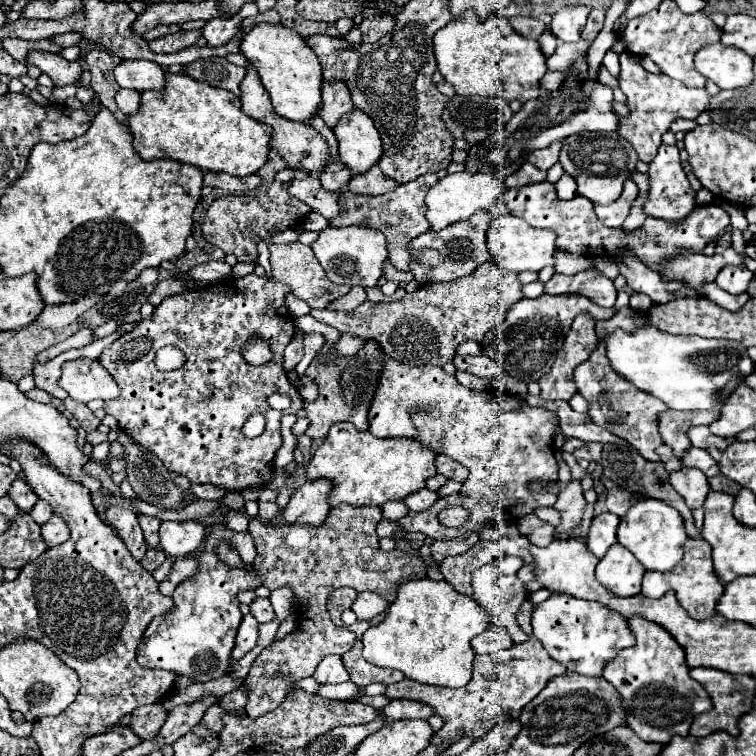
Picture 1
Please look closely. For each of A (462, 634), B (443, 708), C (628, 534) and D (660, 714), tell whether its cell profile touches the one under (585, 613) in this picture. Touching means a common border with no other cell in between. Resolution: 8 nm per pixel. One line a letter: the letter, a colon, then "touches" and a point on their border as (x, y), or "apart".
A: apart
B: touches (549, 653)
C: apart
D: touches (622, 648)

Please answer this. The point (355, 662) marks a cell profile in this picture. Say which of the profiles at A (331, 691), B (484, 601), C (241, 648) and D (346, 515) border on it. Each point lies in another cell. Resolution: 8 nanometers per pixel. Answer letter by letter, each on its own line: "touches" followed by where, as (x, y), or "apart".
A: touches (355, 683)
B: apart
C: apart
D: touches (353, 643)

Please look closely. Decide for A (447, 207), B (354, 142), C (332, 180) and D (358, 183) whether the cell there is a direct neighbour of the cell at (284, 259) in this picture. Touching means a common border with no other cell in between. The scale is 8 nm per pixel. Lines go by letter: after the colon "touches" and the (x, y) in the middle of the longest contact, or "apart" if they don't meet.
A: apart
B: apart
C: apart
D: apart

